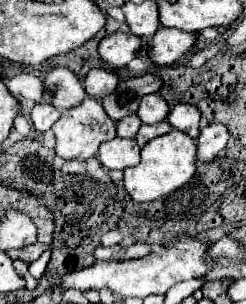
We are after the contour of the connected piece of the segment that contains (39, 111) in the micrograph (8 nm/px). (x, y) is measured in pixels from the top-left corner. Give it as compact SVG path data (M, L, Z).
M37 103L33 109L31 109L31 119L33 119L33 125L37 131L47 131L53 127L53 123L57 123L61 117L61 111L55 109L53 105L49 103Z

